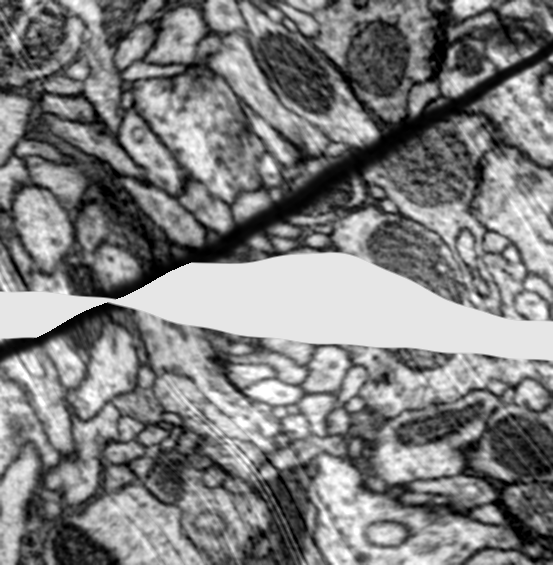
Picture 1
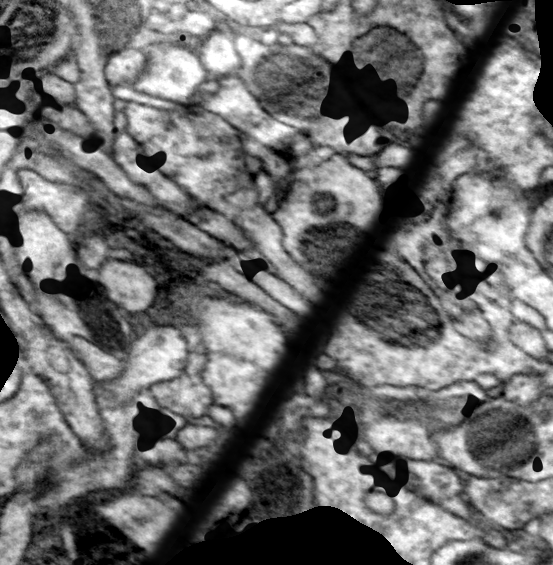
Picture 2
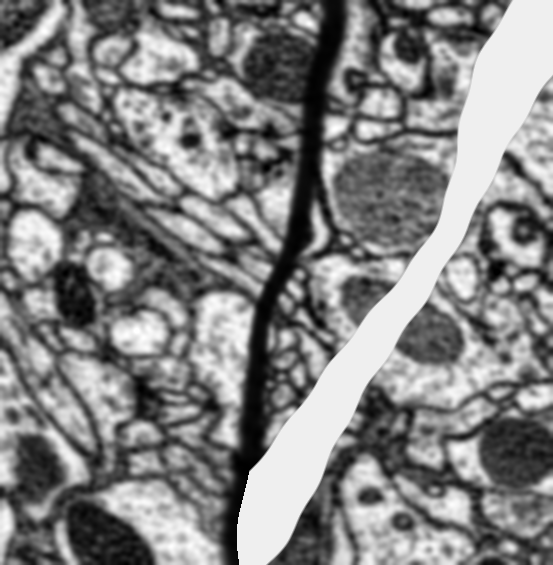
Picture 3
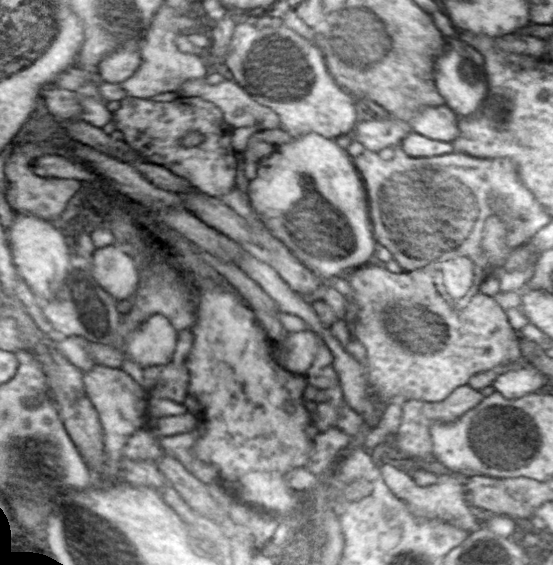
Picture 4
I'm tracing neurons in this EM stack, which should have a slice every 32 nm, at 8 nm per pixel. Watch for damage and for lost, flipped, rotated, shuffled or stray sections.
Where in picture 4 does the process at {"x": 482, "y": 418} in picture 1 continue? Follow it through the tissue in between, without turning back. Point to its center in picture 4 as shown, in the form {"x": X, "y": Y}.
{"x": 413, "y": 436}

